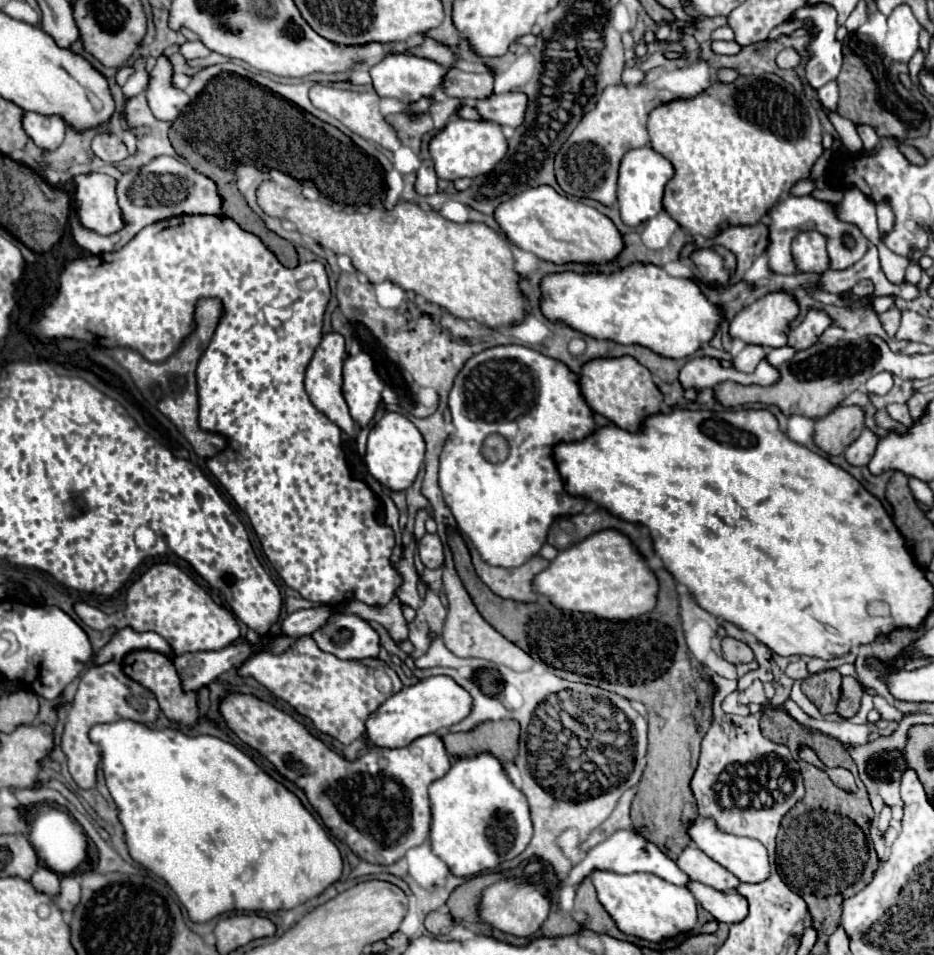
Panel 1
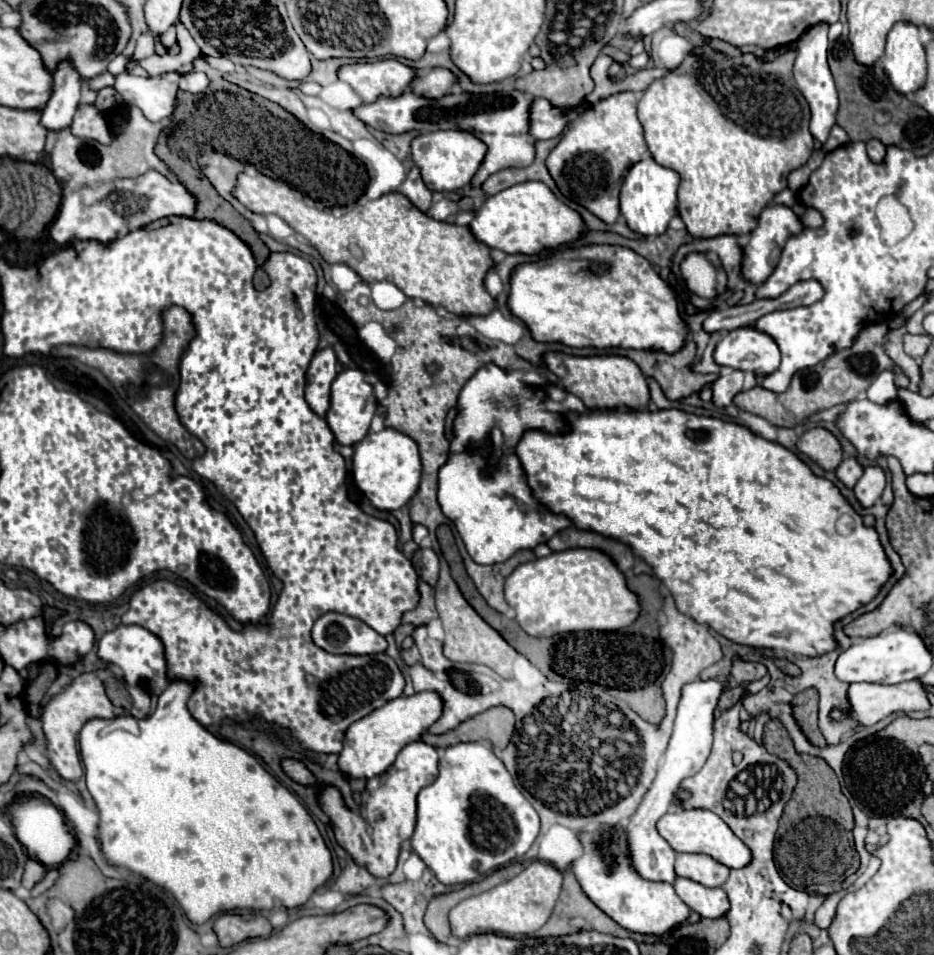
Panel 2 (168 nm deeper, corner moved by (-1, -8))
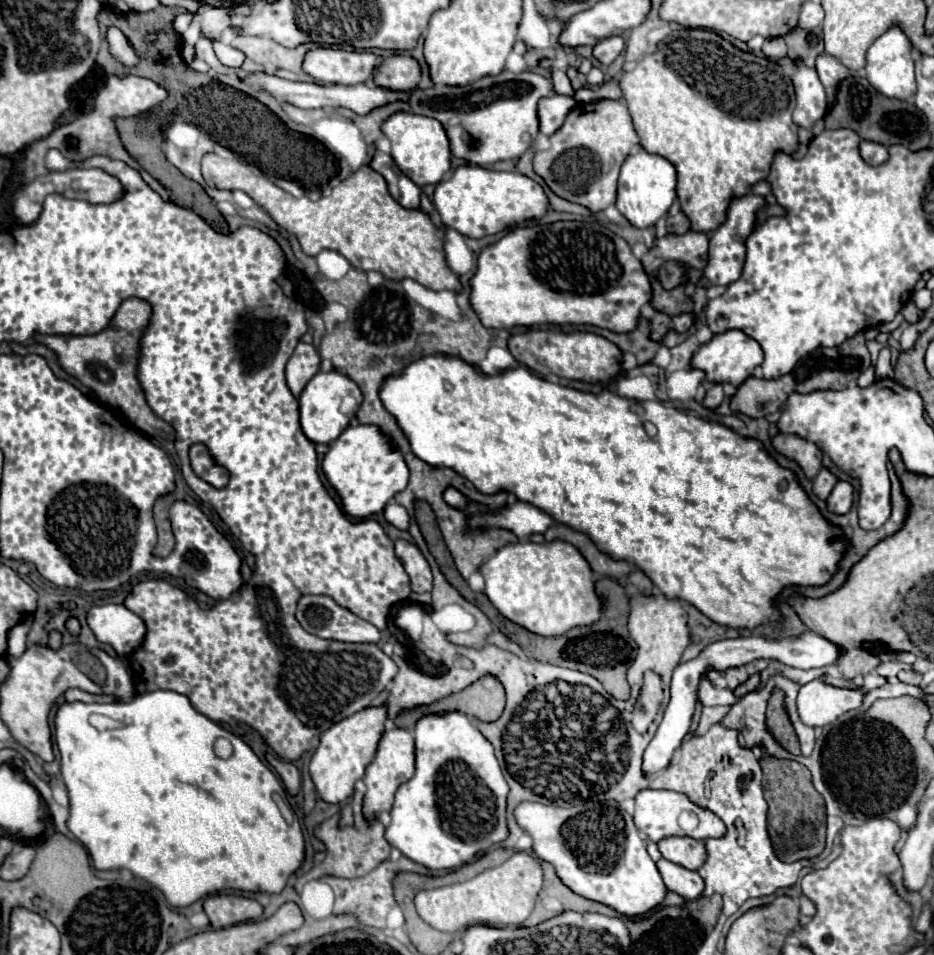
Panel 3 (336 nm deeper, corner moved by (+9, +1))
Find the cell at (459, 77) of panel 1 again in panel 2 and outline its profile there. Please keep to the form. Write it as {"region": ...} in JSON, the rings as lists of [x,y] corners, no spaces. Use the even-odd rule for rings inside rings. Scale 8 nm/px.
{"region":[[[430,69],[414,79],[412,89],[422,97],[440,99],[450,91],[452,85],[456,85],[456,77],[450,69]]]}

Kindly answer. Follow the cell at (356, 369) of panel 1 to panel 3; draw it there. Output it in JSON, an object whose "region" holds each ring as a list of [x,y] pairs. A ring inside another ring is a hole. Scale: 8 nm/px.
{"region":[[[318,372],[298,396],[300,426],[304,436],[314,444],[330,444],[350,424],[360,404],[362,404],[362,396],[354,380],[350,380],[340,372]]]}

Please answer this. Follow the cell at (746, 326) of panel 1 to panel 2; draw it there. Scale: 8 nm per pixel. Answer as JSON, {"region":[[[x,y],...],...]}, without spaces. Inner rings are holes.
{"region":[[[738,327],[722,337],[714,359],[720,365],[752,371],[756,377],[762,377],[778,369],[780,349],[768,333],[754,327]]]}

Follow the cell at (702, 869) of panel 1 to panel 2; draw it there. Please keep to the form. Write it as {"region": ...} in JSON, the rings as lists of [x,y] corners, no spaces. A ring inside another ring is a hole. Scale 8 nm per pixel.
{"region":[[[678,853],[676,857],[676,875],[692,879],[704,887],[722,887],[728,879],[730,869],[718,865],[712,857],[700,853]]]}

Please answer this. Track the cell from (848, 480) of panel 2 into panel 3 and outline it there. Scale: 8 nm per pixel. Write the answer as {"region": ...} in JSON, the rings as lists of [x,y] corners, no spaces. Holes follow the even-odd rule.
{"region":[[[822,468],[820,474],[818,474],[818,476],[814,478],[814,482],[812,482],[812,492],[814,492],[820,500],[826,500],[828,494],[832,492],[834,484],[836,484],[836,476],[830,474],[826,468]]]}

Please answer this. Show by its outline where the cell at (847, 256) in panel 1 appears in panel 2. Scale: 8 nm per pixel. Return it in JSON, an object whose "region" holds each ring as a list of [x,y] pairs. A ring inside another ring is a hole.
{"region":[[[770,203],[764,211],[762,217],[758,221],[758,227],[752,231],[752,241],[744,247],[744,265],[742,265],[742,277],[748,279],[750,283],[764,283],[770,275],[772,269],[778,263],[778,253],[784,249],[788,237],[792,235],[800,235],[804,231],[802,219],[786,205],[778,205],[778,203]]]}

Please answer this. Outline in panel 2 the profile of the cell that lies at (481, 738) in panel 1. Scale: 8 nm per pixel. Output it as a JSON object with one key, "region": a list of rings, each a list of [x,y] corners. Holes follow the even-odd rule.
{"region":[[[494,707],[486,713],[480,713],[478,717],[472,717],[470,721],[464,721],[458,725],[458,729],[452,729],[444,735],[432,735],[424,733],[422,741],[432,747],[452,747],[456,743],[478,743],[478,741],[490,741],[494,747],[504,749],[514,735],[514,713],[506,707]]]}

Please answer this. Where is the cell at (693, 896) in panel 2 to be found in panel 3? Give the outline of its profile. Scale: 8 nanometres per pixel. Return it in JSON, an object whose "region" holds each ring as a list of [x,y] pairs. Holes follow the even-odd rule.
{"region":[[[660,858],[656,862],[662,878],[664,878],[664,884],[670,892],[676,892],[680,894],[682,898],[686,900],[694,900],[694,898],[700,898],[702,896],[702,890],[704,890],[704,880],[700,880],[700,874],[694,872],[694,870],[688,870],[680,864],[674,864],[670,860],[664,860]]]}

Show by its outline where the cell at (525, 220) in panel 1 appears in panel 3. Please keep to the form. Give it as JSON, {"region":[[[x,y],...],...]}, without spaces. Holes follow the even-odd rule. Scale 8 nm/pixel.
{"region":[[[474,164],[458,166],[448,180],[438,182],[432,202],[446,226],[470,238],[496,234],[518,222],[540,218],[548,210],[548,198],[544,196],[544,190],[528,176],[518,172],[488,170]]]}

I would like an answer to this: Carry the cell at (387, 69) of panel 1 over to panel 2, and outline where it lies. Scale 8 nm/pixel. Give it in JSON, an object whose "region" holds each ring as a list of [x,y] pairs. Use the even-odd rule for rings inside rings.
{"region":[[[382,59],[374,63],[356,63],[340,67],[338,77],[352,85],[364,103],[378,97],[398,97],[410,89],[418,77],[416,69],[400,63],[398,59]]]}

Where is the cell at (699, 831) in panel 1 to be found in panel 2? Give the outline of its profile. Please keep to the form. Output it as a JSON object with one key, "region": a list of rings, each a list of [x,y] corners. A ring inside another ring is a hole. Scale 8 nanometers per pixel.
{"region":[[[676,809],[658,821],[658,831],[680,853],[702,853],[728,869],[742,869],[752,863],[752,851],[732,833],[732,829],[712,811],[706,809]]]}

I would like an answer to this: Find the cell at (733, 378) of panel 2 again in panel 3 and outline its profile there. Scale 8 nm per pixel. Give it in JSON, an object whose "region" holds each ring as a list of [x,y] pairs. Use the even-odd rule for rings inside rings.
{"region":[[[712,384],[710,392],[706,392],[706,398],[704,398],[702,406],[708,408],[708,410],[716,410],[716,408],[722,404],[722,398],[724,398],[722,386],[720,386],[720,384]]]}

